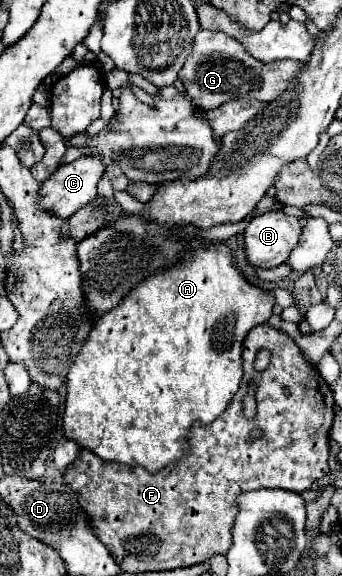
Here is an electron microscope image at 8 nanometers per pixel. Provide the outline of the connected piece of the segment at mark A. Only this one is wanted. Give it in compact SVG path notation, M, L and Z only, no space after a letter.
M226 245L196 247L180 265L136 285L124 301L106 311L92 329L66 383L64 437L90 449L104 461L140 465L158 473L190 453L188 433L194 423L212 423L230 403L242 379L242 341L250 329L272 315L268 291L250 285L232 265Z

